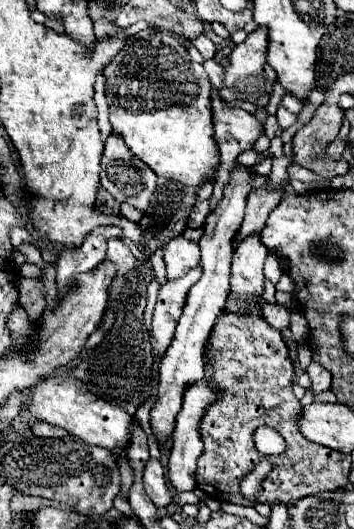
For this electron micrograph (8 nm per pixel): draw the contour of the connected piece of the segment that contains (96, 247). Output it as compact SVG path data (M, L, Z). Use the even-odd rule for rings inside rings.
M99 226L87 234L85 242L75 252L69 252L69 250L59 252L59 260L57 260L59 292L71 288L73 276L77 276L81 272L89 272L99 262L103 262L105 252L107 252L107 240L121 238L121 236L123 236L123 232L117 226Z

